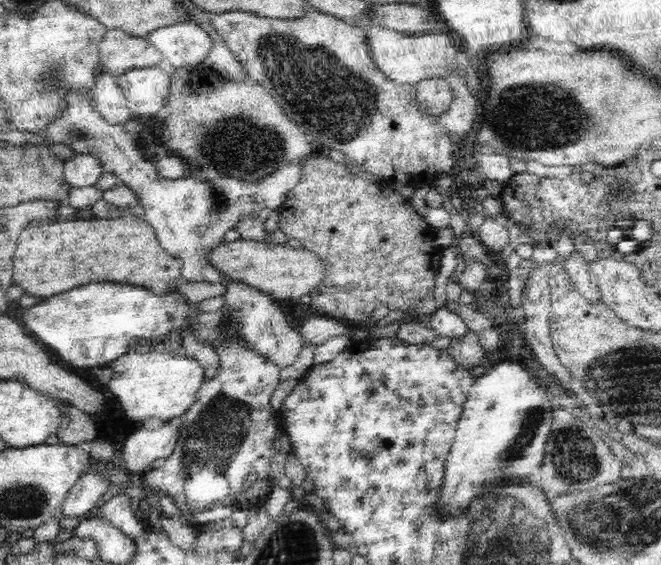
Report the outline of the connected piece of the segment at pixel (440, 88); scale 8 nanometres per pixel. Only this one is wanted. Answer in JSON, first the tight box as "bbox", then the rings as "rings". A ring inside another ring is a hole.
{"bbox":[416,78,452,118],"rings":[[[444,78],[422,80],[420,84],[416,84],[416,102],[422,108],[422,112],[440,118],[450,108],[452,100],[452,88]]]}

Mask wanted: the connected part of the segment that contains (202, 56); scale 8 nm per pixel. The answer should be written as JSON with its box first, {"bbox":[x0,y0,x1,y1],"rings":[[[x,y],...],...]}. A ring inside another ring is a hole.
{"bbox":[146,20,214,68],"rings":[[[178,20],[176,24],[156,28],[146,40],[154,44],[174,68],[200,66],[214,48],[214,38],[192,20]]]}

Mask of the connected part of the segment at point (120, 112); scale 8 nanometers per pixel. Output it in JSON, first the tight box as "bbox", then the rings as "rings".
{"bbox":[94,72,132,124],"rings":[[[102,72],[94,80],[94,106],[108,124],[124,124],[132,118],[124,90],[118,84],[120,76]]]}

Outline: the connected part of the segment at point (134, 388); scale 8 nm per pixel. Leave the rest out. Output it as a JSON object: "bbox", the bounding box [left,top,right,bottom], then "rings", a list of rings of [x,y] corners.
{"bbox":[108,350,206,422],"rings":[[[132,350],[114,362],[114,378],[108,388],[132,420],[158,418],[156,422],[170,422],[174,418],[182,418],[186,410],[192,408],[206,380],[204,368],[194,358],[178,358],[176,354],[164,354],[158,350],[134,354]]]}

